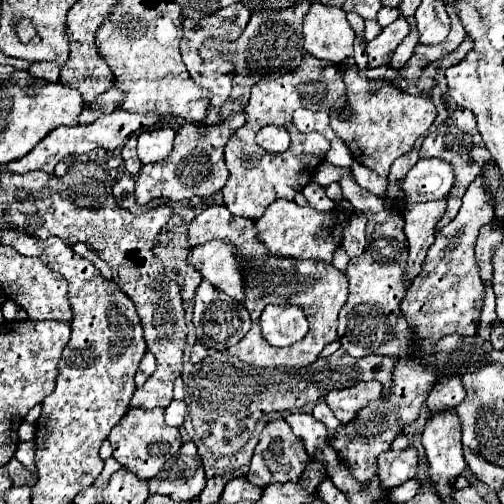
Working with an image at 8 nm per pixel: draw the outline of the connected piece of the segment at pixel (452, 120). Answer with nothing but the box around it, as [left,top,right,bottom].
[420,108,492,196]

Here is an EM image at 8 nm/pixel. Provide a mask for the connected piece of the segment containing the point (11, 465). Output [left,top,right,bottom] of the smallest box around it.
[6,458,34,486]

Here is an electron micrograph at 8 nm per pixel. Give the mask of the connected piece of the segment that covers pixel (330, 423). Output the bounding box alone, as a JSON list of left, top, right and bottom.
[312,402,340,434]

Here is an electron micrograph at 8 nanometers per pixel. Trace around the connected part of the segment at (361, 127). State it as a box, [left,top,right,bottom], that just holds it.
[330,58,436,176]

